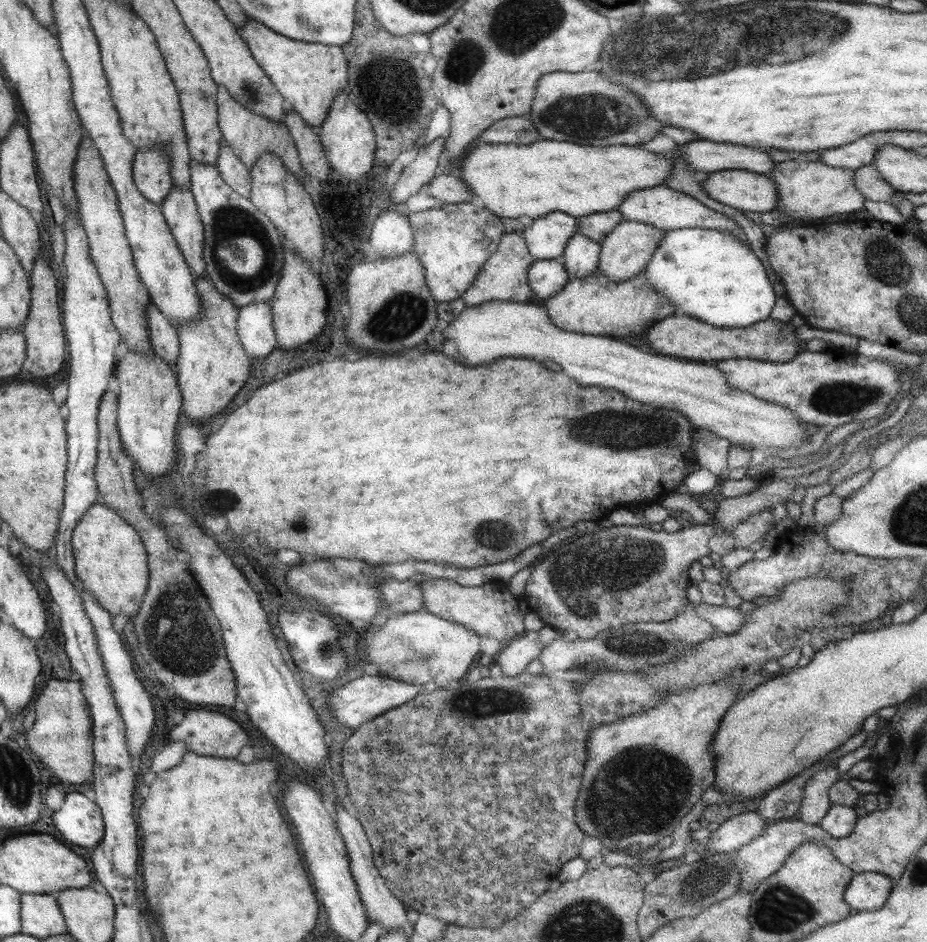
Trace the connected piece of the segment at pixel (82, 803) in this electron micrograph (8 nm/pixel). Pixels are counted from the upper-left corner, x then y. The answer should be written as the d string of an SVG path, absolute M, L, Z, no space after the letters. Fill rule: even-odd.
M64 792L61 806L51 815L65 843L94 848L103 836L103 819L97 805L79 792Z

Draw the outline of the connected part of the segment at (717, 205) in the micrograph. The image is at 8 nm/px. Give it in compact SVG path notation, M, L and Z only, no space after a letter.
M677 158L670 176L663 180L664 185L674 191L690 195L705 207L727 215L728 218L736 221L736 209L726 204L721 204L721 202L717 202L717 200L713 200L713 198L709 198L707 194L703 193L702 188L698 186L699 183L694 180L694 171L692 168L683 168L685 166L687 166L687 163L682 158Z

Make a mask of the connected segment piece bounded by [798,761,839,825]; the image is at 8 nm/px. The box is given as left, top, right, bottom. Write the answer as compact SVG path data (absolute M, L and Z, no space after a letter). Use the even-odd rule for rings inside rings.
M831 761L829 766L817 771L813 777L809 778L804 785L802 801L798 808L799 820L805 824L817 825L825 816L827 809L831 806L828 792L839 775L835 761Z

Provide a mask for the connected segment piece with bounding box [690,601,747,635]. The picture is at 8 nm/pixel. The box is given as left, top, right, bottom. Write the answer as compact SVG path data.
M700 601L695 603L690 610L694 611L697 617L707 621L717 635L731 634L742 626L743 622L747 622L747 616L737 609L737 607L711 606Z

